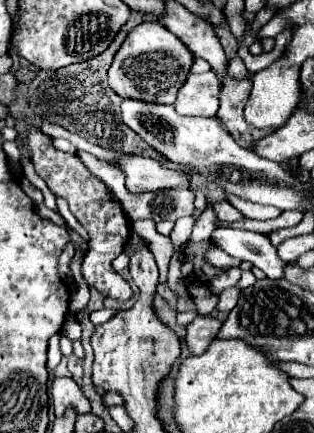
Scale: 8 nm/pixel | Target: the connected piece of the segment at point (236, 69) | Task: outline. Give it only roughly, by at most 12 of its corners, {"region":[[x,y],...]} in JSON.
{"region":[[239,57],[229,61],[227,75],[231,79],[247,79],[247,69]]}

